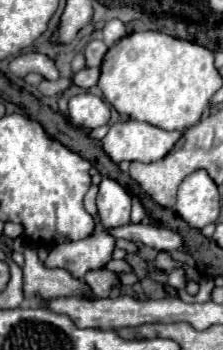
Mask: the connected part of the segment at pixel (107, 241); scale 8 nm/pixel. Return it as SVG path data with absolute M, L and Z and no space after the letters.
M99 230L83 240L55 244L45 260L47 268L63 268L75 278L83 278L87 270L105 266L111 260L115 238L105 230Z

